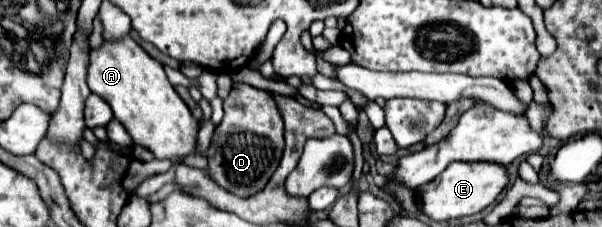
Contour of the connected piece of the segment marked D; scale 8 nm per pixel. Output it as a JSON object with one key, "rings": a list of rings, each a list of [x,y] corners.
{"rings":[[[245,82],[233,84],[229,96],[225,98],[223,108],[225,116],[221,124],[215,128],[211,146],[207,150],[209,160],[207,172],[211,180],[225,188],[227,192],[239,198],[249,198],[263,190],[263,186],[269,182],[269,178],[279,166],[283,154],[283,120],[271,96],[265,90],[253,88]]]}

